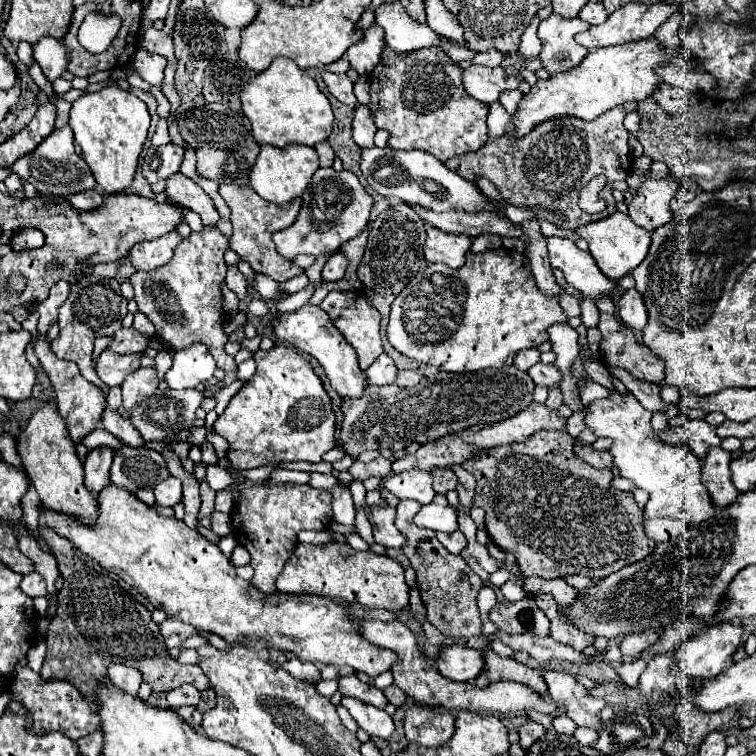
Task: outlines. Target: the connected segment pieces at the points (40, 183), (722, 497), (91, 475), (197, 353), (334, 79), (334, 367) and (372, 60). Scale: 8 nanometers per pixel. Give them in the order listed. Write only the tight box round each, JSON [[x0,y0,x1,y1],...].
[[12,126,96,196],[702,454,740,508],[84,446,114,494],[164,346,216,390],[322,70,358,108],[272,304,368,398],[346,22,384,76]]

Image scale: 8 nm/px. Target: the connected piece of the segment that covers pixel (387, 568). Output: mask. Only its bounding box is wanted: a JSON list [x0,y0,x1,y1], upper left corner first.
[276,542,408,612]

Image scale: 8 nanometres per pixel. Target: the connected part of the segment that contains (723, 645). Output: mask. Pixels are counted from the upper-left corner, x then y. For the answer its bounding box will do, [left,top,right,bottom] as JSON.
[674,622,742,680]

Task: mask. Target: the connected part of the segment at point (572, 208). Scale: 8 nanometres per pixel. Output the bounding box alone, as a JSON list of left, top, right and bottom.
[446,106,630,230]

